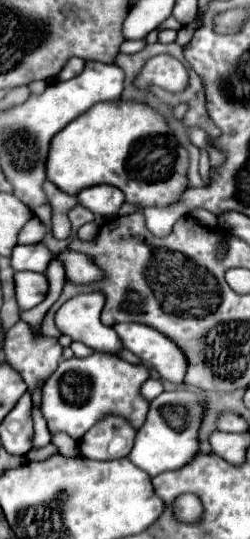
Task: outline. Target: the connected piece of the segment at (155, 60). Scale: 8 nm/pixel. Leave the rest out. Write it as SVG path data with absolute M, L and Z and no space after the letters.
M156 55L144 65L136 85L144 89L150 85L160 85L166 91L182 91L188 85L188 73L178 59L170 55Z

